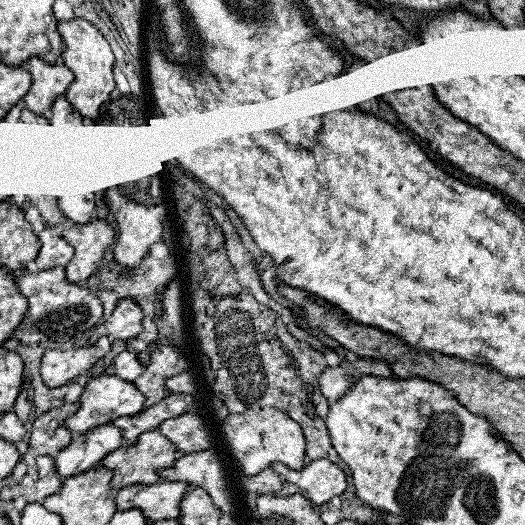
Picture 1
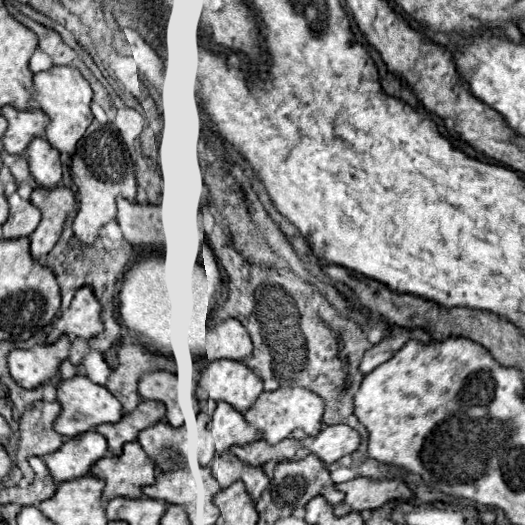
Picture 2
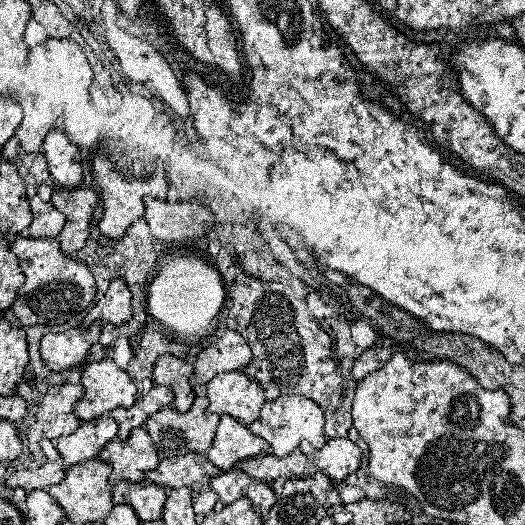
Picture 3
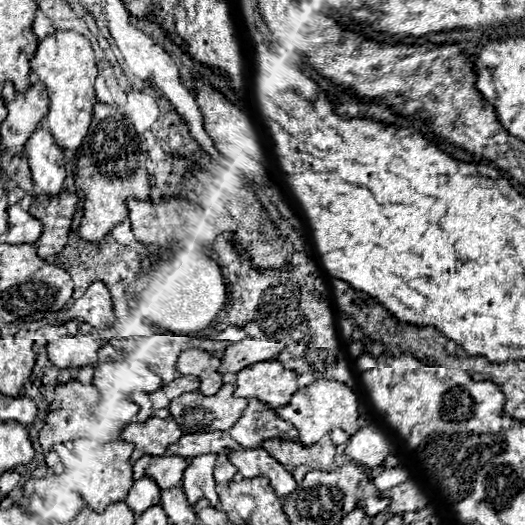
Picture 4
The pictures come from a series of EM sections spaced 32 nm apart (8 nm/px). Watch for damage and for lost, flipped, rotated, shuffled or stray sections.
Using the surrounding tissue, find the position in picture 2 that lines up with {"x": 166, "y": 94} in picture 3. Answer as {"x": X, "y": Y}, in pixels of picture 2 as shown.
{"x": 152, "y": 80}

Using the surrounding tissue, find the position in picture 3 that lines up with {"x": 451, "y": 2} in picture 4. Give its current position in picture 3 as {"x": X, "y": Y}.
{"x": 436, "y": 6}

